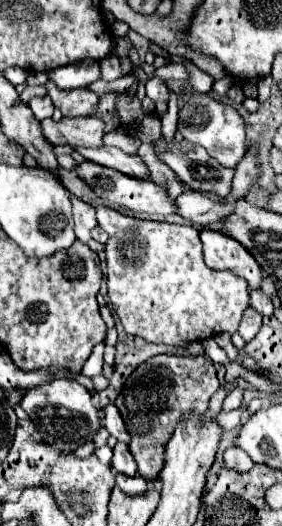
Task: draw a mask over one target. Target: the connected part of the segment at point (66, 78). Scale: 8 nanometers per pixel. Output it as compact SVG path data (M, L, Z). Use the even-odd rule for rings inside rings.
M84 60L84 62L72 64L72 66L60 66L52 72L48 72L48 76L64 90L90 86L92 82L100 80L100 62Z

